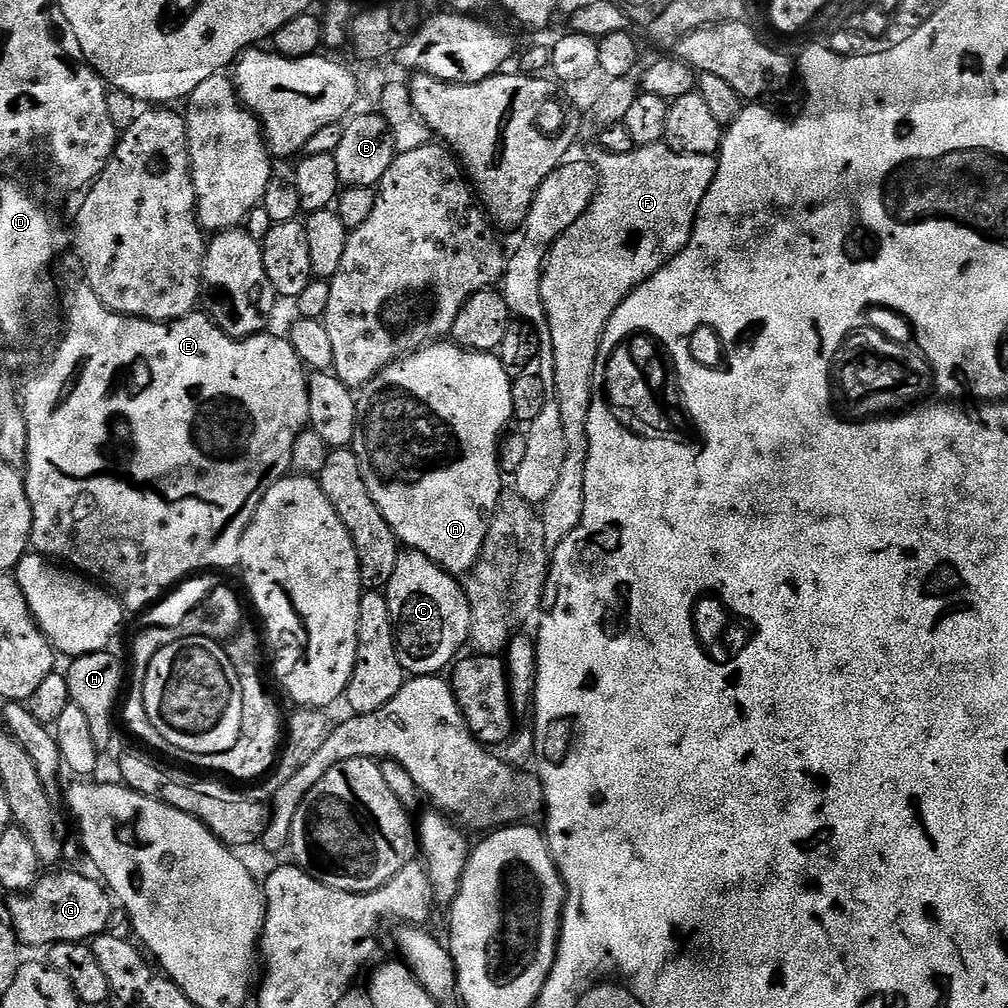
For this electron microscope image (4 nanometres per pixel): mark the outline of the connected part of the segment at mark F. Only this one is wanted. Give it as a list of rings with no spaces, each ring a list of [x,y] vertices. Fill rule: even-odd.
[[[663,142],[651,144],[645,148],[637,146],[633,152],[627,152],[626,154],[601,151],[599,155],[600,157],[595,157],[594,163],[596,173],[600,175],[600,189],[596,191],[596,196],[592,200],[592,205],[586,210],[586,214],[582,214],[582,218],[578,218],[578,222],[574,222],[574,226],[570,226],[570,230],[566,230],[554,242],[554,246],[548,252],[548,257],[544,263],[544,273],[542,274],[542,306],[546,310],[546,318],[548,319],[546,332],[547,335],[552,335],[552,376],[550,376],[550,382],[556,387],[555,396],[558,398],[558,410],[562,410],[562,430],[566,430],[566,462],[562,466],[562,478],[558,482],[558,486],[554,486],[554,494],[550,494],[550,498],[546,498],[546,502],[542,506],[546,542],[549,549],[552,550],[556,549],[579,526],[582,518],[584,499],[586,498],[584,483],[586,482],[586,462],[588,461],[588,419],[590,418],[590,404],[592,402],[592,383],[596,373],[600,343],[604,337],[606,326],[610,322],[614,310],[618,310],[618,306],[622,306],[622,302],[636,287],[650,279],[658,270],[662,270],[662,266],[669,264],[688,245],[694,230],[696,215],[702,206],[702,198],[706,198],[716,173],[716,156],[682,154],[674,151]]]

